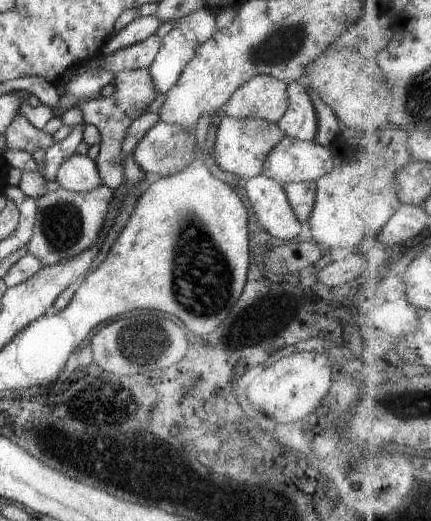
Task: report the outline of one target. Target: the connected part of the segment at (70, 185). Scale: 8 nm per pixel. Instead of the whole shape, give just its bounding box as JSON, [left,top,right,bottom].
[56,153,103,193]

